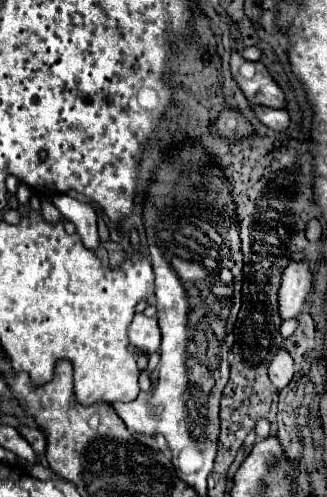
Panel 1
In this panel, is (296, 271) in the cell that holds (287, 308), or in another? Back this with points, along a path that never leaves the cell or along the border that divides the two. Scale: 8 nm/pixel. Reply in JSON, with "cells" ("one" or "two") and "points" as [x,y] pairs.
{"cells":"one","points":[[289,290]]}

